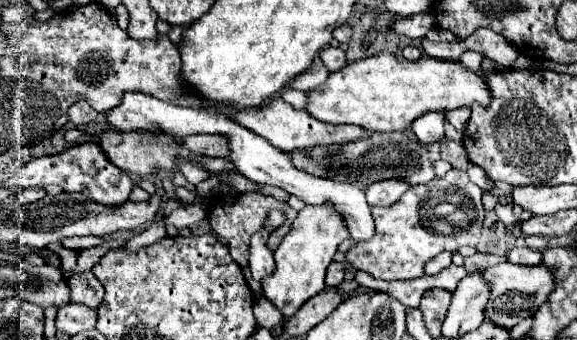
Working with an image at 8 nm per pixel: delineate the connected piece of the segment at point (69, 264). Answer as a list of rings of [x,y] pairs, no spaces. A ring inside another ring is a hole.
[[[52,243],[48,245],[52,251],[57,251],[61,257],[61,267],[60,270],[63,271],[72,271],[75,269],[76,261],[77,261],[77,254],[74,251],[65,249],[61,247],[59,243]]]

